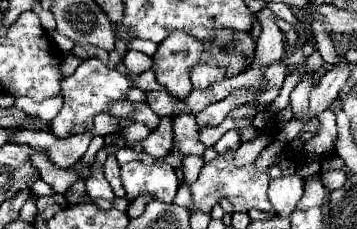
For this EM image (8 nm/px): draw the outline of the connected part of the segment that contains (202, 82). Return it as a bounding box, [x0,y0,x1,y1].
[190,63,226,91]

